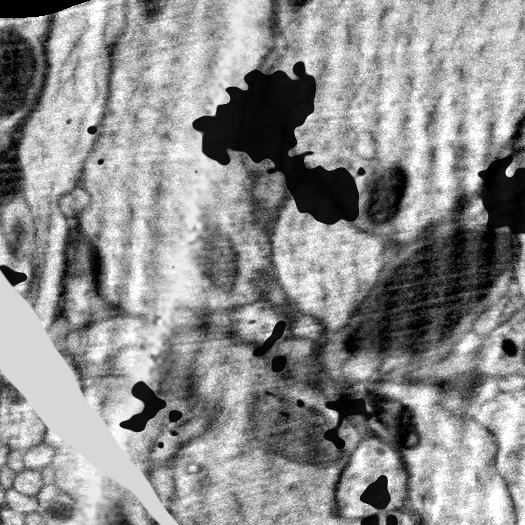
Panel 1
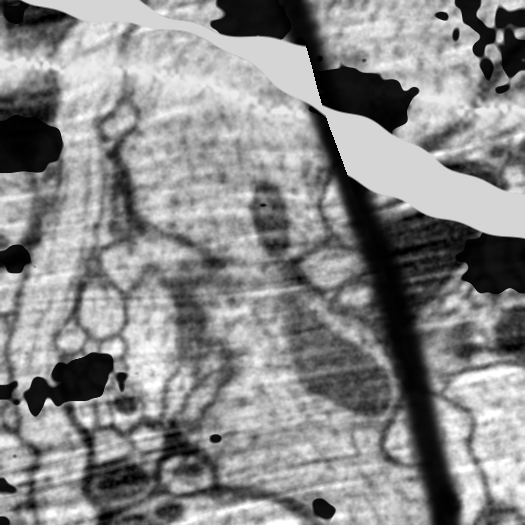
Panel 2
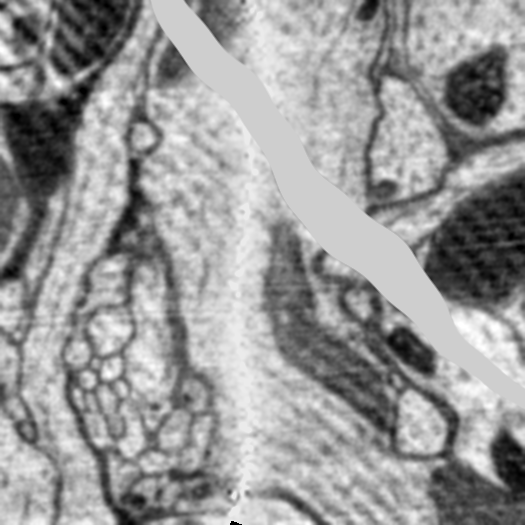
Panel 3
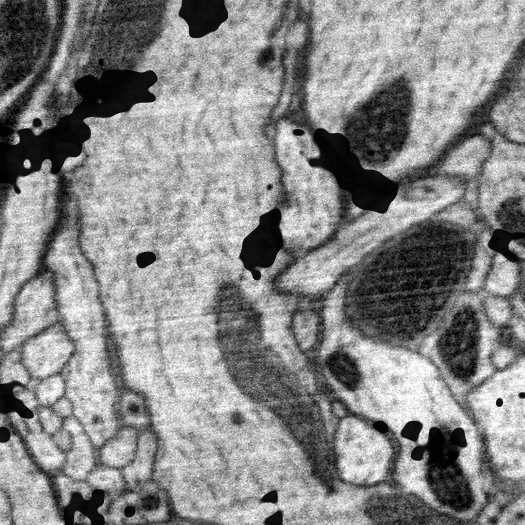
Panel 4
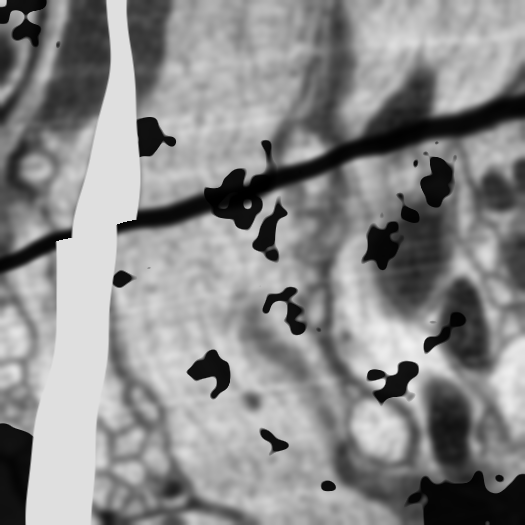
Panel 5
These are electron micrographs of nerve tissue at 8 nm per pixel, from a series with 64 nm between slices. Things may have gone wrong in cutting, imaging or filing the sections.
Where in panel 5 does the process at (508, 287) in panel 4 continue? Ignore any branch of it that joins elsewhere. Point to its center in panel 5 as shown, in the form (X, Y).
(484, 246)

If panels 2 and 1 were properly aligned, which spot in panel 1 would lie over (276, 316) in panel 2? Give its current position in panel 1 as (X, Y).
(231, 368)

